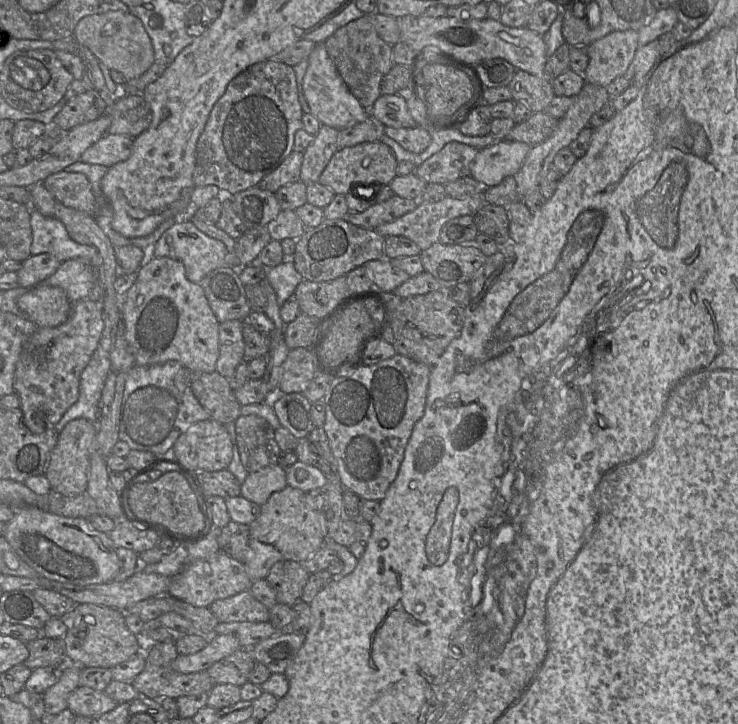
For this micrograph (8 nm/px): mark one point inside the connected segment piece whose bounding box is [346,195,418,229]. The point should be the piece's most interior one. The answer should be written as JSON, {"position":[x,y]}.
{"position":[389,210]}

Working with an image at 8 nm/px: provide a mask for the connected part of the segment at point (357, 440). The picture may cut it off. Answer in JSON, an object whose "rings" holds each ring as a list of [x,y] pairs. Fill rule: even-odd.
{"rings":[[[396,354],[375,365],[361,367],[347,377],[330,381],[323,398],[326,417],[325,431],[337,464],[337,473],[345,490],[363,500],[381,501],[396,479],[405,448],[414,425],[424,414],[431,367]]]}

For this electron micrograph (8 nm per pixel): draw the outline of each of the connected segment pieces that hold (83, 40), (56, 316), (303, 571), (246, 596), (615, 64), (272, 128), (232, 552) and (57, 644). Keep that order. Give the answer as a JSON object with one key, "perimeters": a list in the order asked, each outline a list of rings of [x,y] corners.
{"perimeters":[[[[109,11],[86,16],[77,23],[74,37],[110,70],[121,72],[127,81],[140,77],[155,62],[151,38],[142,21],[130,12]]],[[[38,284],[26,290],[17,300],[22,316],[38,328],[56,327],[65,323],[73,305],[59,287]]],[[[293,560],[276,562],[265,580],[275,590],[278,603],[293,607],[299,600],[310,573],[304,564]]],[[[250,590],[216,600],[209,608],[219,623],[266,622],[270,619],[270,610],[259,602]]],[[[633,30],[612,32],[587,46],[589,62],[583,75],[586,83],[607,87],[617,77],[624,76],[638,47],[639,34]]],[[[278,58],[250,66],[229,82],[224,94],[210,112],[196,145],[194,185],[215,185],[226,196],[233,196],[257,186],[293,151],[295,133],[303,128],[303,114],[298,98],[296,74],[292,66]]],[[[230,520],[219,530],[218,544],[221,552],[245,564],[250,551],[249,525]]],[[[40,635],[37,639],[26,643],[28,658],[23,664],[31,671],[36,668],[59,670],[66,664],[66,653],[62,639],[48,638]]]]}

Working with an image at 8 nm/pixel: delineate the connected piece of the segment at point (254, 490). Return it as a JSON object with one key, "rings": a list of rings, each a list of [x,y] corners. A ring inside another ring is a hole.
{"rings":[[[274,464],[249,473],[241,484],[240,496],[262,506],[272,493],[281,491],[287,486],[286,471],[278,464]]]}

